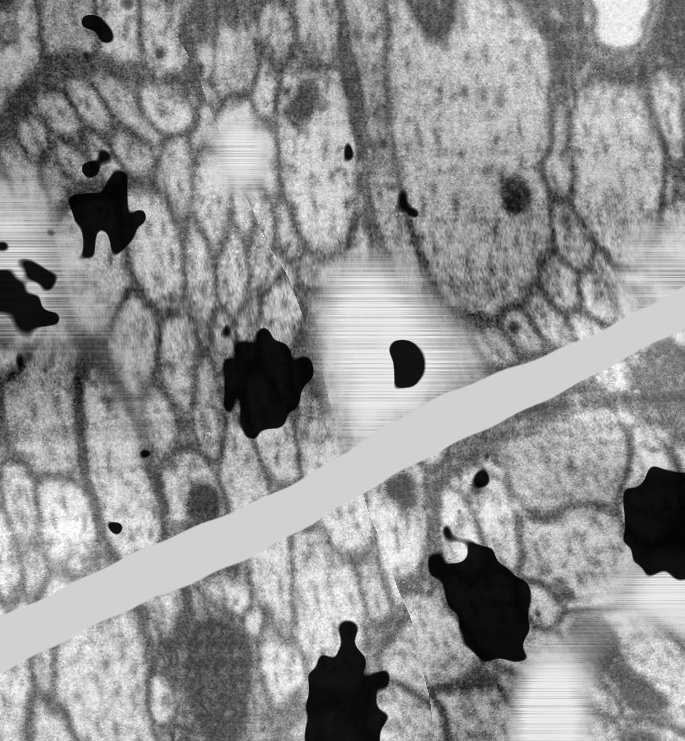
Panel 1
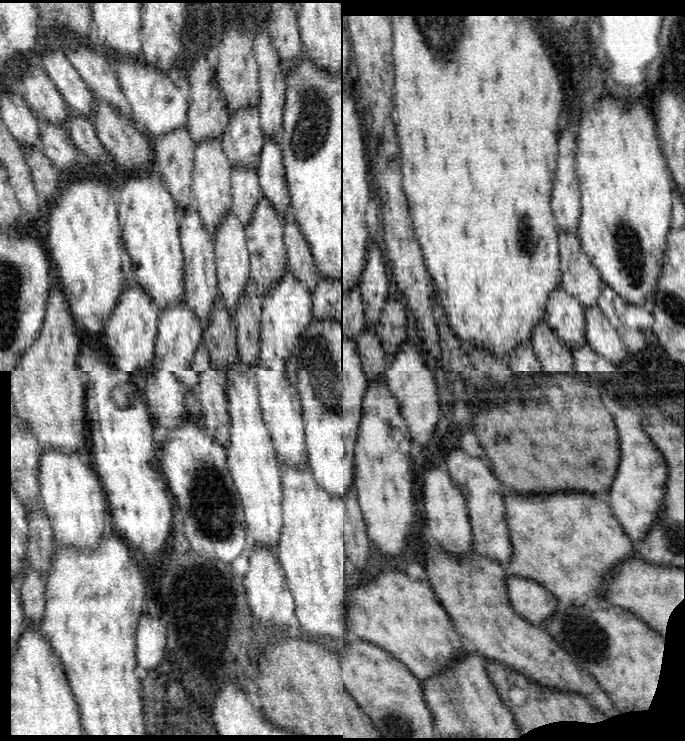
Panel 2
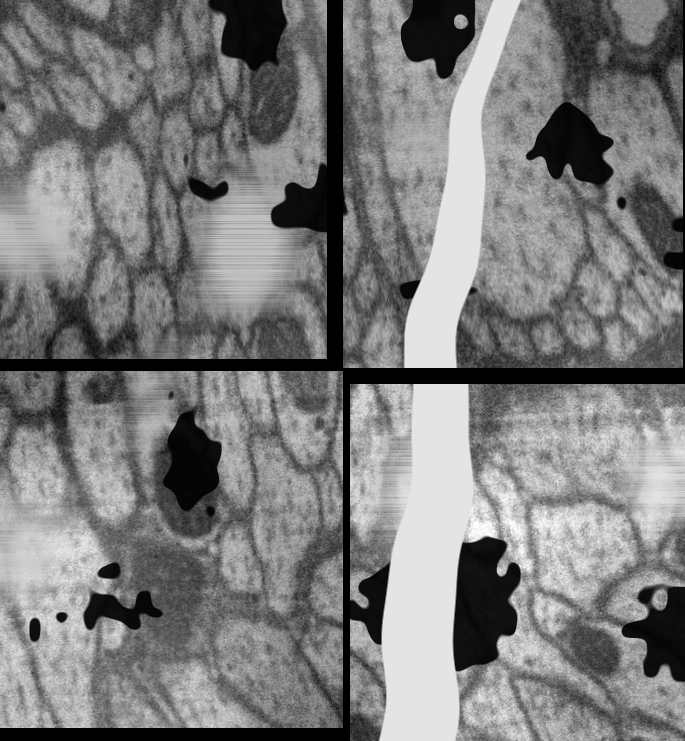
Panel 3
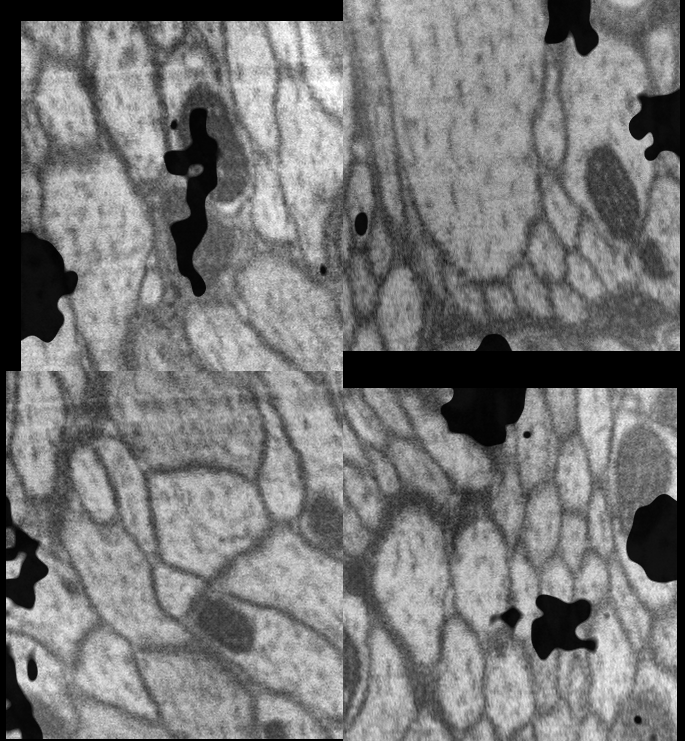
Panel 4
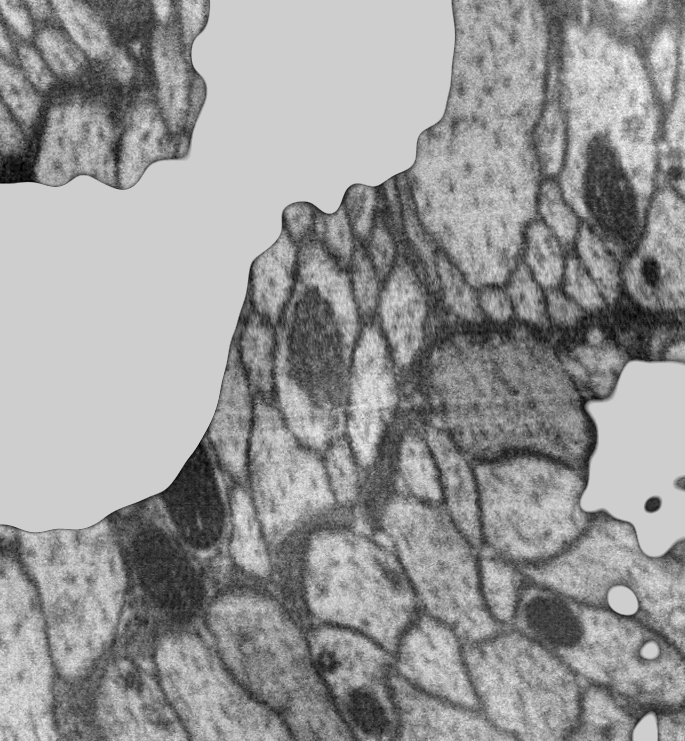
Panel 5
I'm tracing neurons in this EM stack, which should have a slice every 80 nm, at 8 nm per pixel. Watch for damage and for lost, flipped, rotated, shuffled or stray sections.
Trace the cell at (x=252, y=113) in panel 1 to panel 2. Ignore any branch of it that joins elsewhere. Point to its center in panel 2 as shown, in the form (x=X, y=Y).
(x=243, y=139)

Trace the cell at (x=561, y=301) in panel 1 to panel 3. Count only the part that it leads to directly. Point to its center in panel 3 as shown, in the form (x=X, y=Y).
(x=598, y=293)

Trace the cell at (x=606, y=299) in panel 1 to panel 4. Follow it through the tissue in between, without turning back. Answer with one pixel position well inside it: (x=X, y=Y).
(x=578, y=273)

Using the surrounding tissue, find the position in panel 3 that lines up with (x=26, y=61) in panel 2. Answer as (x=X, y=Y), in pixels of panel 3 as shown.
(x=0, y=45)

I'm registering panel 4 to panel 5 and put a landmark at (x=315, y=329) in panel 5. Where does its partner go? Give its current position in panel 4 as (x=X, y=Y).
(x=649, y=716)

